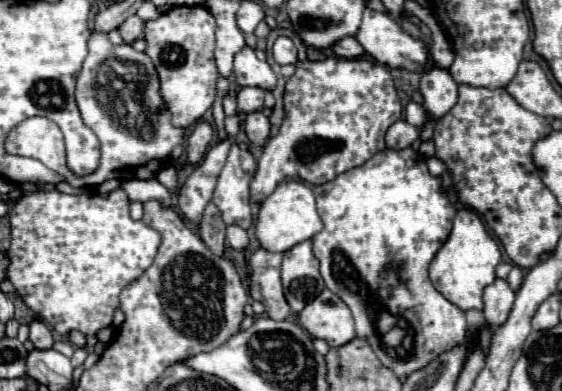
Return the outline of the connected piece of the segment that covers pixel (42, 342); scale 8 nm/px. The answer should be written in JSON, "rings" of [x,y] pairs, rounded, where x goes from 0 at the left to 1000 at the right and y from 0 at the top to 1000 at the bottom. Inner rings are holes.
{"rings":[[[60,816],[53,826],[53,872],[60,877],[64,893],[89,893],[96,867],[93,867],[93,847],[78,831],[78,821]]]}

